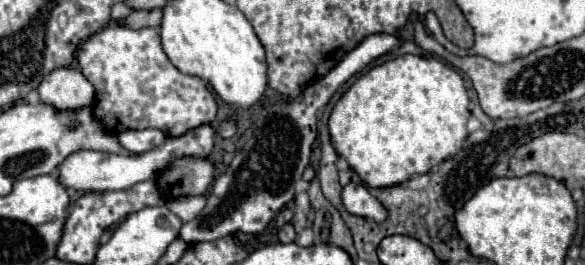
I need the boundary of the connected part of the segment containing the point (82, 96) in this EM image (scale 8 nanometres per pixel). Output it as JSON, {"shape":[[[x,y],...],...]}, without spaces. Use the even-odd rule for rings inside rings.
{"shape":[[[58,67],[50,71],[38,87],[42,103],[52,103],[56,109],[76,109],[94,101],[94,85],[76,67]]]}

